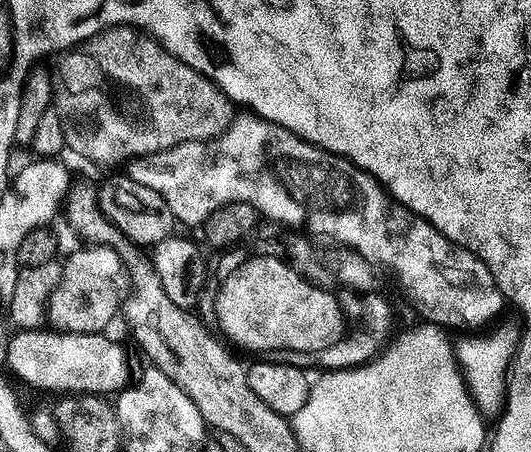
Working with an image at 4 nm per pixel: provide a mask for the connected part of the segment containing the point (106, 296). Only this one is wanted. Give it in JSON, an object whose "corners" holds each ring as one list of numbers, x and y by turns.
{"corners":[[84,245,68,260,63,260,60,284,48,302,47,318,61,331,95,335,103,332,115,315,121,314,130,292,130,275,124,272,124,263,115,246]]}

